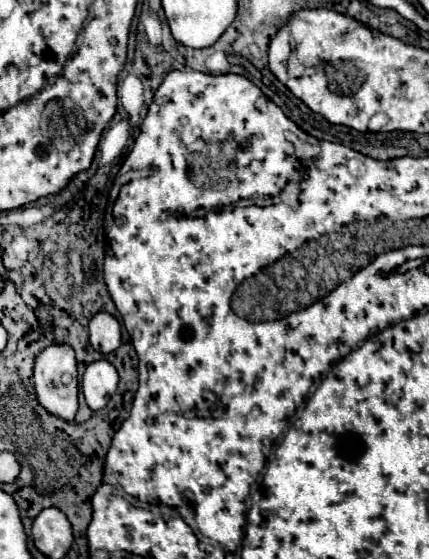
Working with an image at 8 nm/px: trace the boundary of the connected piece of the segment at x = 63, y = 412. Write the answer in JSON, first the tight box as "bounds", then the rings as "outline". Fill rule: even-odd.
{"bounds":[34,345,78,423],"outline":[[[50,345],[46,347],[34,367],[34,389],[38,403],[54,417],[74,423],[78,411],[78,373],[76,373],[76,357],[68,345]]]}

